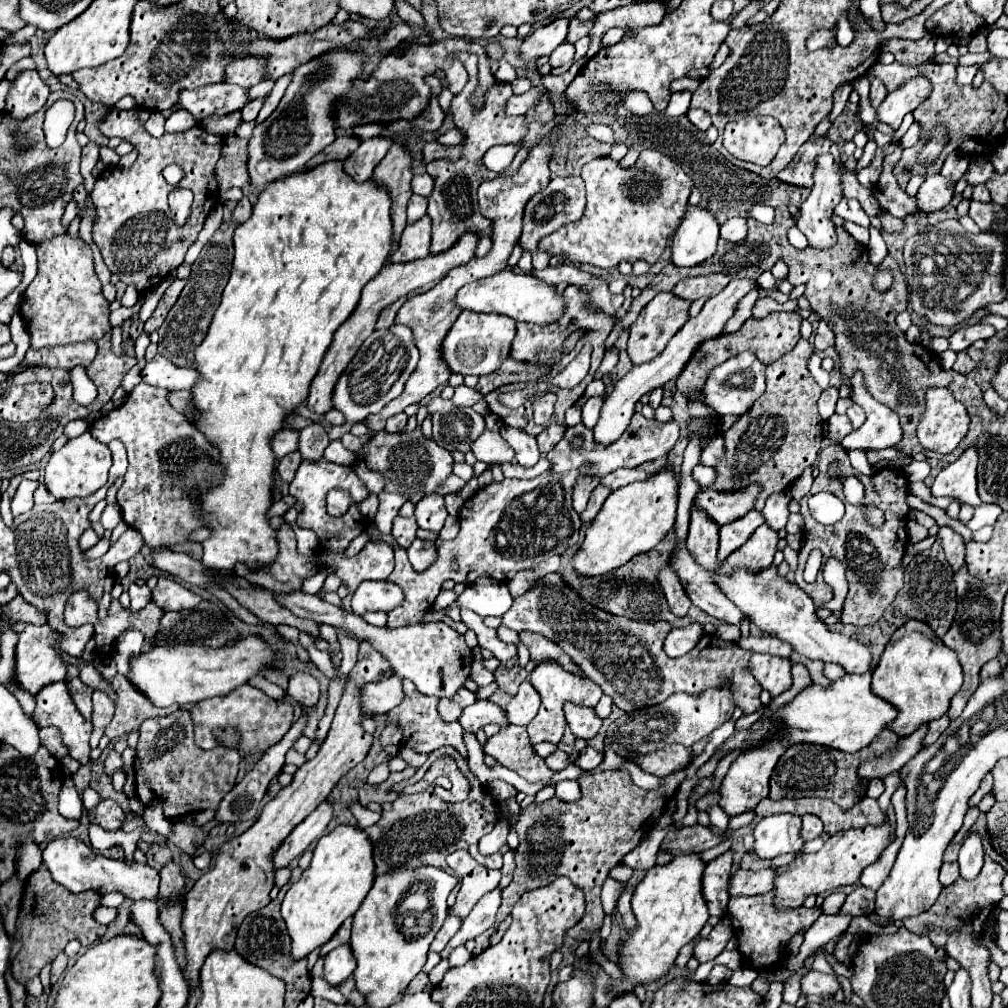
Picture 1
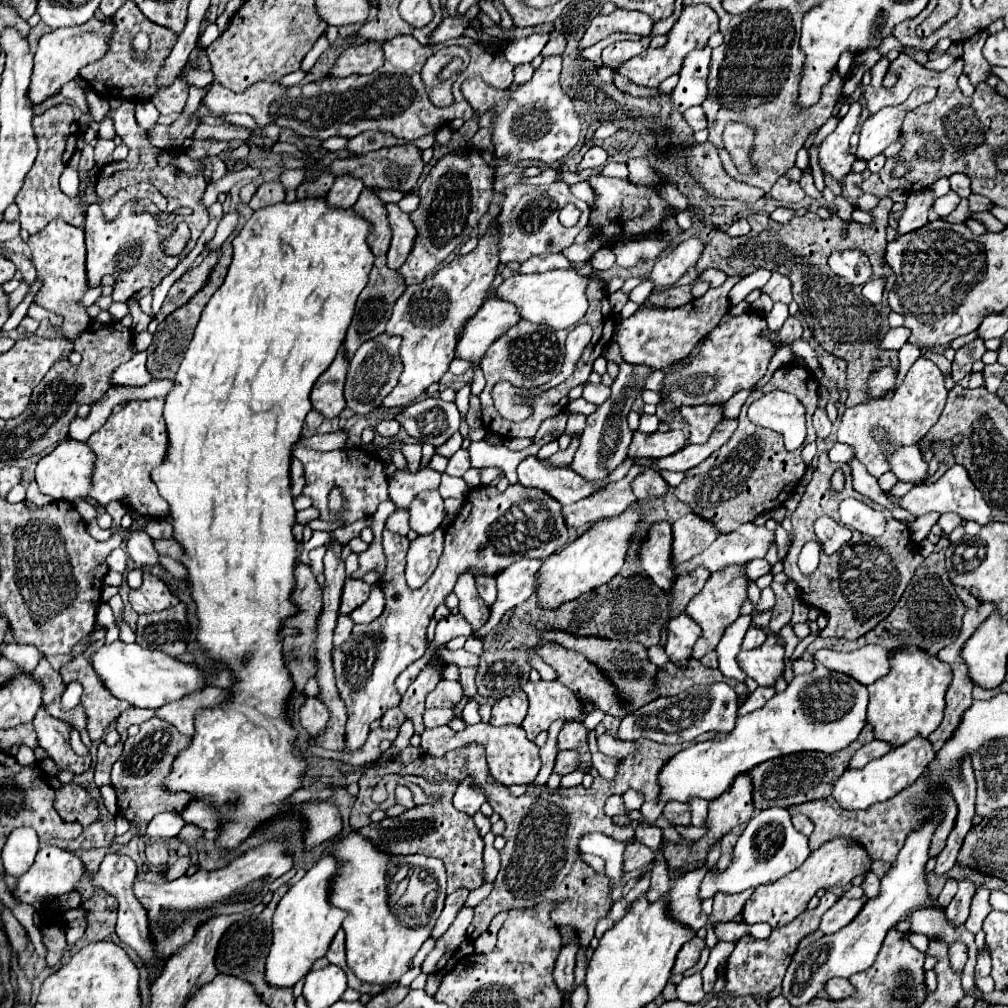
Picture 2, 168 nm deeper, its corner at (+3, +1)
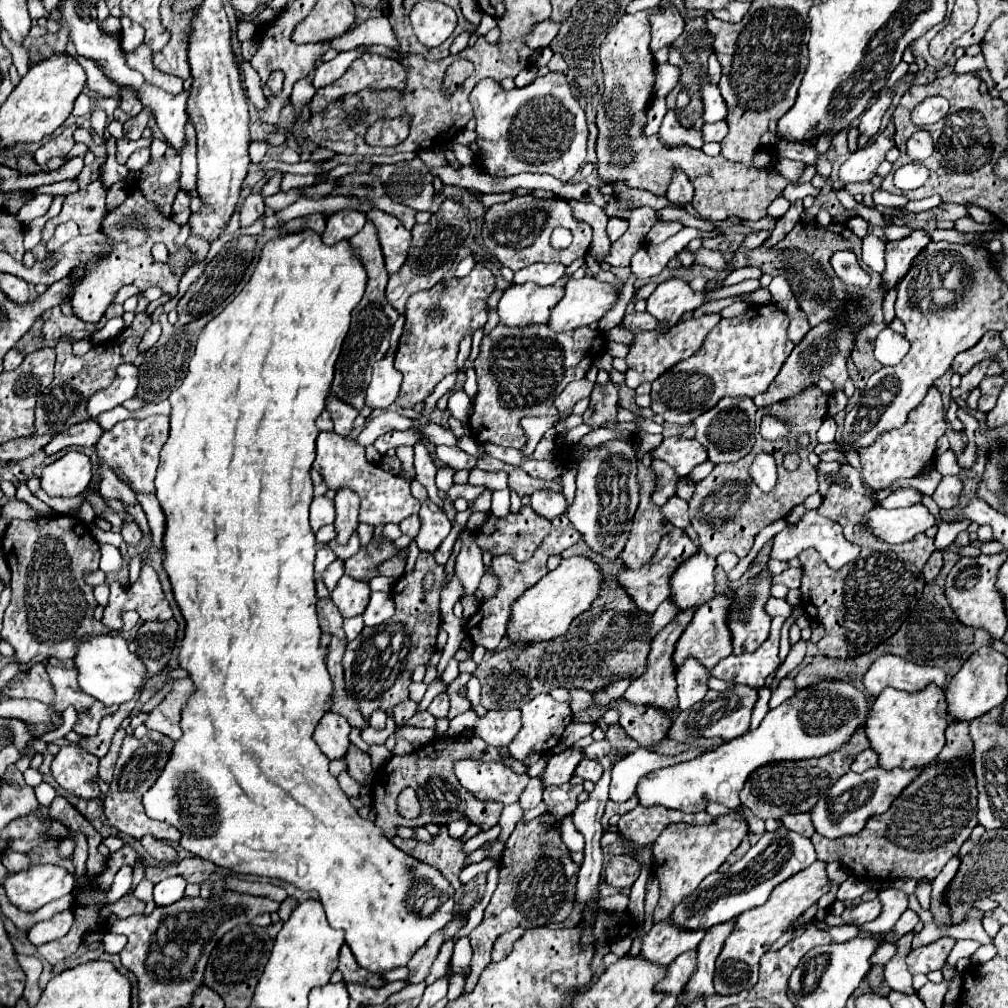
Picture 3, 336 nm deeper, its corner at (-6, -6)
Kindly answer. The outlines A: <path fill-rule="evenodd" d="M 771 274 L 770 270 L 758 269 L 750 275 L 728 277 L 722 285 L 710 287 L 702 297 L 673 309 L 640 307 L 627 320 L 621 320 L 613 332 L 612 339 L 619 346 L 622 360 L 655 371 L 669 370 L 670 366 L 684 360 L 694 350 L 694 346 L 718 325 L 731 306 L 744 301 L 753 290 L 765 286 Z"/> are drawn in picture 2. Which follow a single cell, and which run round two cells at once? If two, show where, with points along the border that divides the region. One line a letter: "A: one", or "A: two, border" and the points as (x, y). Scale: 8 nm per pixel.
A: two, border (745, 276), (729, 290), (728, 300), (730, 306)

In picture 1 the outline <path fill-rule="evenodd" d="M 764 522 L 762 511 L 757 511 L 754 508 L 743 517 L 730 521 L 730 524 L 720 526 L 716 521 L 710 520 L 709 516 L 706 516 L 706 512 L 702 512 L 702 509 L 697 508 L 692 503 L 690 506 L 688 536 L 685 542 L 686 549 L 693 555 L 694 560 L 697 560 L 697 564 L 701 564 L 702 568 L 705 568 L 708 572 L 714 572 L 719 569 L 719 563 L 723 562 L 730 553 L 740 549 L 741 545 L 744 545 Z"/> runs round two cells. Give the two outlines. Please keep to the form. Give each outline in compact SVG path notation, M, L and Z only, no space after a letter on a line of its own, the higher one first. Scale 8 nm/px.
M695 504L690 506L690 522L688 536L686 537L686 549L693 555L697 564L701 564L708 572L719 569L718 541L720 525L710 520L706 512L697 508Z
M755 508L730 524L720 526L718 541L718 560L723 562L726 557L736 549L740 549L756 529L765 522L762 511Z

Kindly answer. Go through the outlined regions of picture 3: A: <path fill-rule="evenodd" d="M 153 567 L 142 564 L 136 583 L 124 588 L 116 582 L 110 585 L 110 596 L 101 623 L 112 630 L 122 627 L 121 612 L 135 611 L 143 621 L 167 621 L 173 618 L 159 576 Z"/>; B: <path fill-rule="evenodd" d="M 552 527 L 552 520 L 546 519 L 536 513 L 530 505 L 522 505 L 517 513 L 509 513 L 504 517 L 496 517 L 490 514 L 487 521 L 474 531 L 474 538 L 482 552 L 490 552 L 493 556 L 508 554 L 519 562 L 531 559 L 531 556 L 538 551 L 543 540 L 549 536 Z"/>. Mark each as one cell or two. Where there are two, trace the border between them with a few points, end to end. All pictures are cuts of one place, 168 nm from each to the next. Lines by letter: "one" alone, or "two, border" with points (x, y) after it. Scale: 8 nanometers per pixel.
A: one
B: one

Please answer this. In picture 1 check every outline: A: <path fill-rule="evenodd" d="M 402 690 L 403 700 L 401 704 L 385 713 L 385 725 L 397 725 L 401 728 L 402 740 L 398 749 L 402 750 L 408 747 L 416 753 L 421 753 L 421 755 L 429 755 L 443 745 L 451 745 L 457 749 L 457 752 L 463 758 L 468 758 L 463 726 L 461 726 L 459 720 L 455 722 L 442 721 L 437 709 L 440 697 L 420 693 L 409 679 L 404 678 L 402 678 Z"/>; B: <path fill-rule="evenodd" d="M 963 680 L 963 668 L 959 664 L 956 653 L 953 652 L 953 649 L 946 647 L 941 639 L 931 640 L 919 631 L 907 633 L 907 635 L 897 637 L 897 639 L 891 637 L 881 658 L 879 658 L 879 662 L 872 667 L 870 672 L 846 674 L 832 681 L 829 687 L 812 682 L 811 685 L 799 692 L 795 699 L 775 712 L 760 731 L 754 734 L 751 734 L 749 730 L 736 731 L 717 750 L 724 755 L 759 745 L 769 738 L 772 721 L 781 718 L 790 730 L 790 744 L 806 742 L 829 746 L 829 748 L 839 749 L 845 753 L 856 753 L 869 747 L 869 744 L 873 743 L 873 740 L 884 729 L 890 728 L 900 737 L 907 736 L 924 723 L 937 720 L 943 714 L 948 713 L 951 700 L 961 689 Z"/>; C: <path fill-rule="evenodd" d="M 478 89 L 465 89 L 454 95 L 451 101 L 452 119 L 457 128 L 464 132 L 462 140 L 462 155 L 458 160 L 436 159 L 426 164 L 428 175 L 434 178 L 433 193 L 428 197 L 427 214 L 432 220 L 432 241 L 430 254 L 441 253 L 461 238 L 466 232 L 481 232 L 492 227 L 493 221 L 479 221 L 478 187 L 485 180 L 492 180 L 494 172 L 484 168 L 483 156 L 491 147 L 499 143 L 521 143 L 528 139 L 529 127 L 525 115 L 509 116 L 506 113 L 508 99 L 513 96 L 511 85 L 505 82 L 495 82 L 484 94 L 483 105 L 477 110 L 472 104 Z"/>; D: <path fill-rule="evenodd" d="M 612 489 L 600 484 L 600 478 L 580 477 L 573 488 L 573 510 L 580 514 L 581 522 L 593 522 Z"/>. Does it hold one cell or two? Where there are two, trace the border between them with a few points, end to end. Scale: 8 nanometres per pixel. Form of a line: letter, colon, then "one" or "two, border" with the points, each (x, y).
A: one
B: two, border (871, 671), (870, 688), (876, 694), (888, 700), (897, 710), (890, 728)
C: one
D: two, border (599, 483), (590, 493), (585, 508), (579, 513)

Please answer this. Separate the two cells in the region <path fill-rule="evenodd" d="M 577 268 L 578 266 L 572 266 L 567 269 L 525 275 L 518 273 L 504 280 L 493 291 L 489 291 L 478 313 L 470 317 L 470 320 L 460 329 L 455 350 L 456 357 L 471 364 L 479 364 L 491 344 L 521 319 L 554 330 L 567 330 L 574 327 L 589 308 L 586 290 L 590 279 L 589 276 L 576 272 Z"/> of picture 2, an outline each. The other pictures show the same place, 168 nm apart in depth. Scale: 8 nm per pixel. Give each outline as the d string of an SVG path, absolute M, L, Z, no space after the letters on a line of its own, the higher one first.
M578 266L567 269L554 269L542 273L522 275L520 273L504 280L500 286L493 290L503 300L514 303L522 319L537 325L545 325L554 330L571 329L579 323L589 308L586 290L589 276L580 274Z
M489 291L474 317L460 329L455 355L476 365L499 336L522 319L517 306Z

